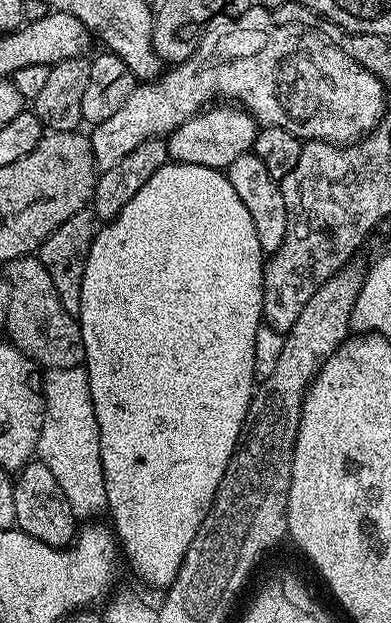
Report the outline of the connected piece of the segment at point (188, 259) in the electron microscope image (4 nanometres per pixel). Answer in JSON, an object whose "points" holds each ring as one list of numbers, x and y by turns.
{"points":[[163,165,120,209,117,217,101,224,92,238,90,255,86,259,86,271,82,275,82,299,80,300,80,341,84,351,84,365,88,370,88,386,94,403,94,415,100,432,100,458,106,483,107,512,112,513,111,528,119,548,128,556,132,569,148,585,159,591,167,590,175,581,184,562,198,527,208,518,212,501,220,486,222,475,228,470,228,461,236,450,240,429,246,419,248,405,254,392,254,335,260,329,264,315,264,266,266,254,258,243,258,231,254,231,254,219,246,211,246,203,238,199,238,191,230,187,227,176,219,169,197,165]]}

